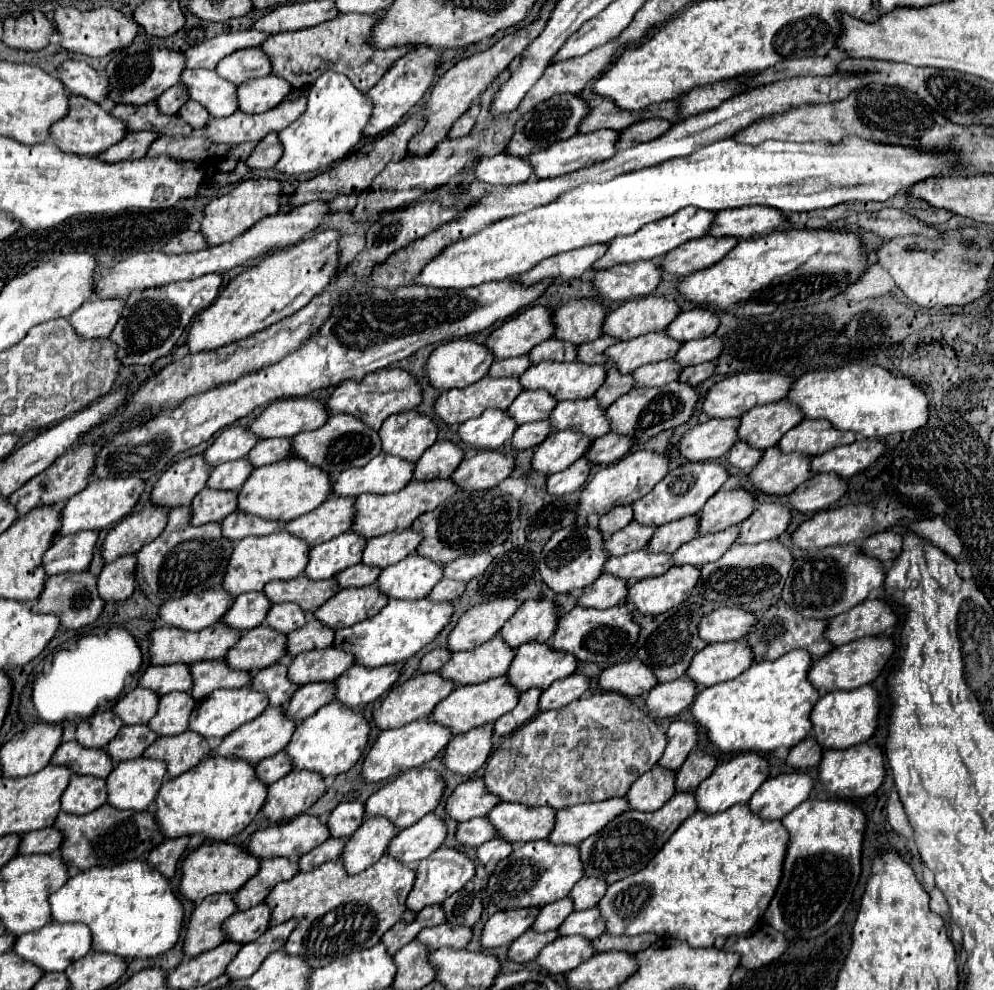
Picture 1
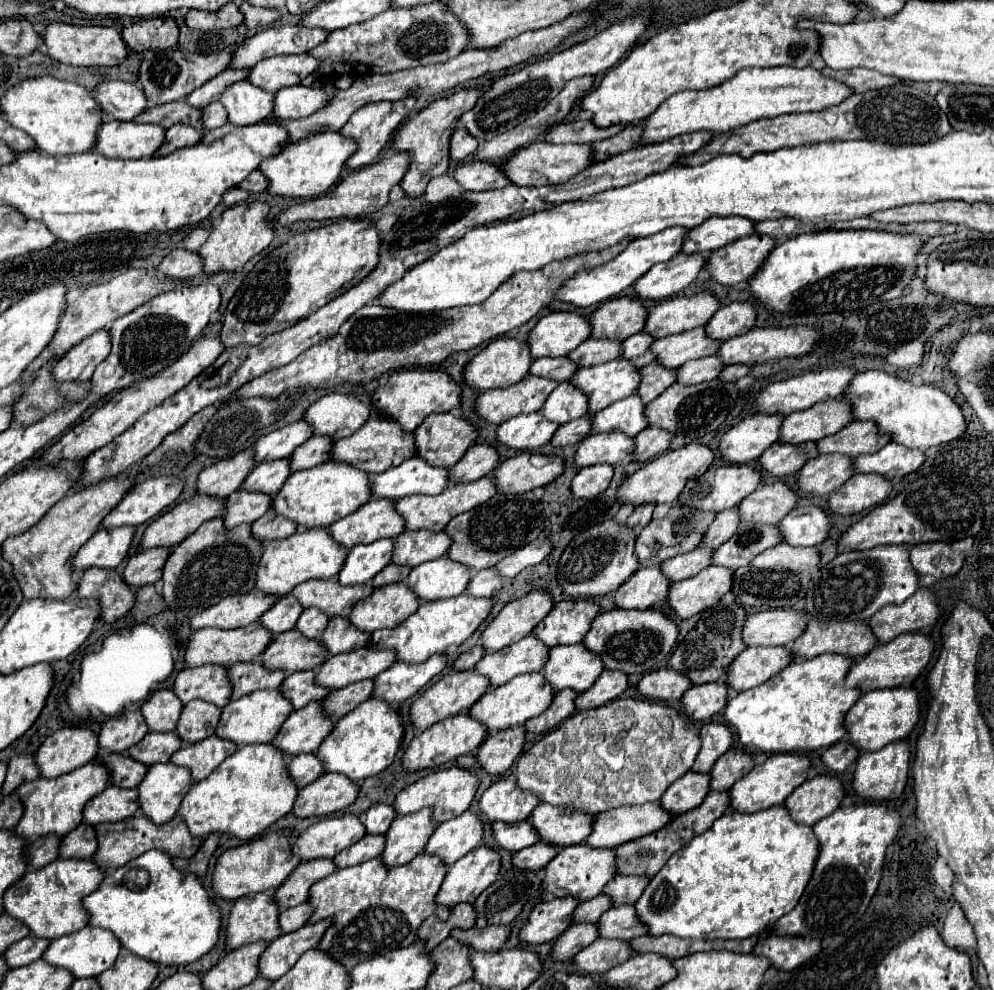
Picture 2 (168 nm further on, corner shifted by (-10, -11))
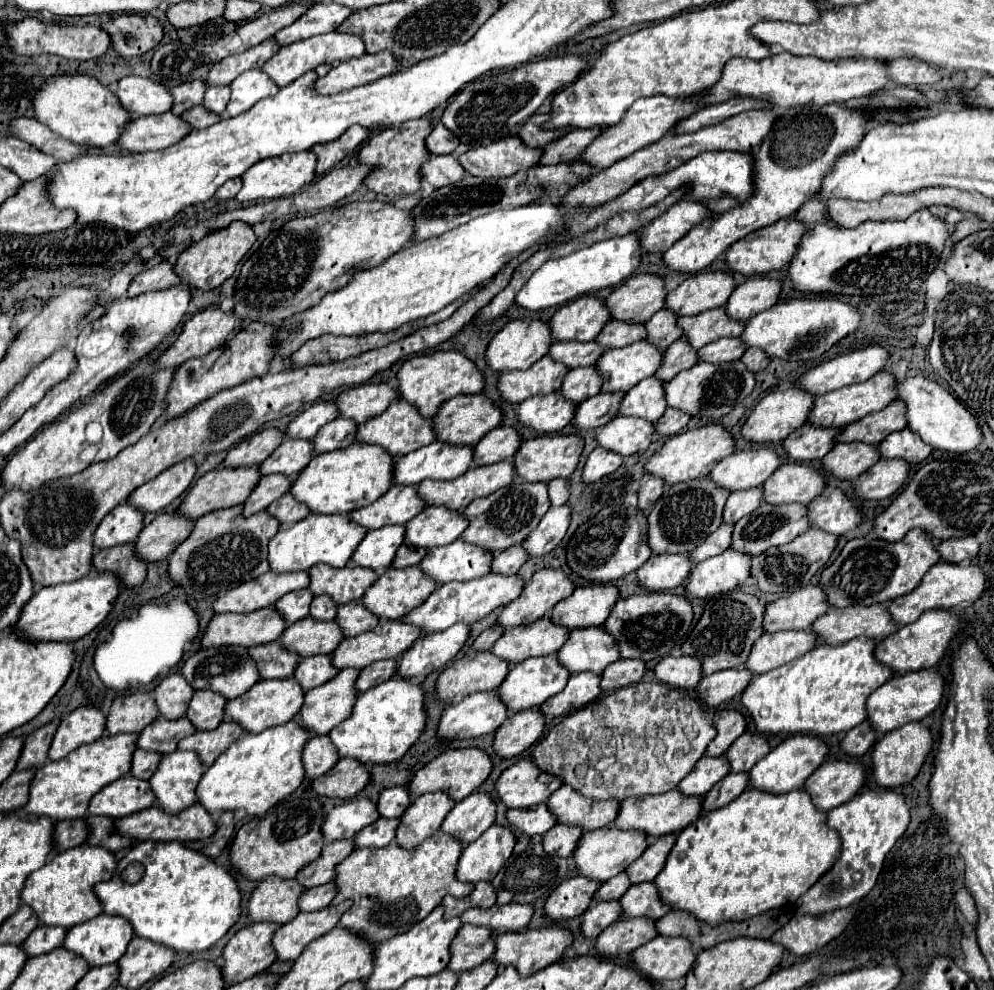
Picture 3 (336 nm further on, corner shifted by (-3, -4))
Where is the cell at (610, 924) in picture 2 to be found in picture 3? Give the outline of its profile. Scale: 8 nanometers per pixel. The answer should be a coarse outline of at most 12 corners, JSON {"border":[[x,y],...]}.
{"border":[[652,881],[632,885],[620,899],[624,917],[660,919]]}

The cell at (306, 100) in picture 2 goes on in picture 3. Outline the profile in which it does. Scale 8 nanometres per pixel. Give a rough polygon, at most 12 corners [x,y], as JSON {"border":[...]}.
{"border":[[364,53],[316,81],[320,93],[338,93],[396,73],[390,53]]}

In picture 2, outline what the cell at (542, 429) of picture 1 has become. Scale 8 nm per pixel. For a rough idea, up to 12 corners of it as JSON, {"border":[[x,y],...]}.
{"border":[[589,416],[561,424],[551,446],[575,446],[589,436]]}

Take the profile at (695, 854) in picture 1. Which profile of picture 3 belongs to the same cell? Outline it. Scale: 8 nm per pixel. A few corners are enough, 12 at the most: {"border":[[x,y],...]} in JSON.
{"border":[[750,787],[678,833],[664,903],[710,925],[792,905],[840,837]]}

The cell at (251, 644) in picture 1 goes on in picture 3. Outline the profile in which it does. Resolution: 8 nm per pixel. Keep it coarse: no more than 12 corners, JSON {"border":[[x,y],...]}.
{"border":[[300,619],[286,627],[282,645],[300,657],[330,655],[338,621]]}

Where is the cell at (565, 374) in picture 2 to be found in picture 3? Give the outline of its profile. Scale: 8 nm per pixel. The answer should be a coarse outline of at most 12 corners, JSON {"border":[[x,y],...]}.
{"border":[[556,341],[550,357],[566,367],[596,365],[604,349],[590,341]]}

